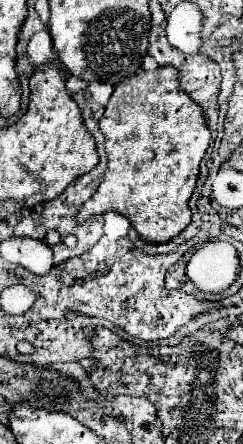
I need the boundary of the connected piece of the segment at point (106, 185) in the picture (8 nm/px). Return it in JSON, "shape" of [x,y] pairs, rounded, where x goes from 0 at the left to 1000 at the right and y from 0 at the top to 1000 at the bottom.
{"shape":[[[654,149],[630,162],[580,162],[481,189],[449,234],[432,239],[432,257],[407,270],[407,288],[432,306],[449,378],[399,432],[333,464],[317,495],[465,473],[523,486],[572,532],[605,545],[695,545],[786,500],[770,455],[811,410],[819,365],[835,360],[835,347],[868,320],[868,293],[827,239],[745,198],[728,153]]]}

